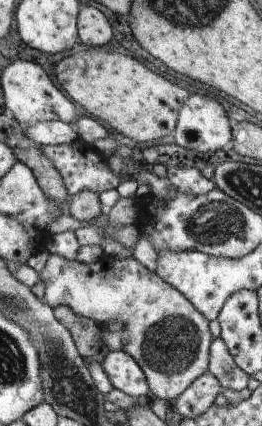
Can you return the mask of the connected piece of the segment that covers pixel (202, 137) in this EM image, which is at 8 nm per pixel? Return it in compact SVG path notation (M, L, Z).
M204 92L190 97L190 102L186 102L186 110L182 110L182 122L177 124L178 130L174 130L175 144L197 153L217 152L232 138L226 110Z

